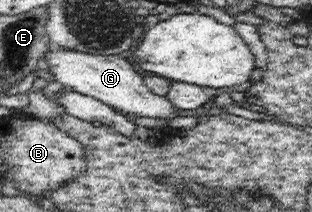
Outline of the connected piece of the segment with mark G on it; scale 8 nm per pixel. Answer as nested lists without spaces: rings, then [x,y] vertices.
[[[65,48],[52,49],[46,54],[51,81],[67,86],[86,96],[92,96],[110,105],[116,112],[129,117],[146,117],[156,119],[174,119],[178,109],[166,95],[158,95],[148,88],[142,77],[132,67],[131,57],[120,54],[86,54]]]

